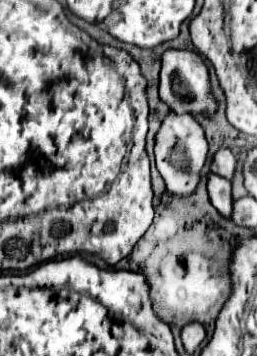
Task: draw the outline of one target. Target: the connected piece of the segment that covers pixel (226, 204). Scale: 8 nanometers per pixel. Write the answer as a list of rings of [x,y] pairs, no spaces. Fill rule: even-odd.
[[[211,174],[209,176],[209,184],[207,184],[207,190],[209,190],[209,198],[211,198],[211,204],[219,210],[219,214],[227,220],[231,220],[231,212],[233,212],[233,198],[231,198],[231,182],[221,178],[221,176],[215,176]]]

